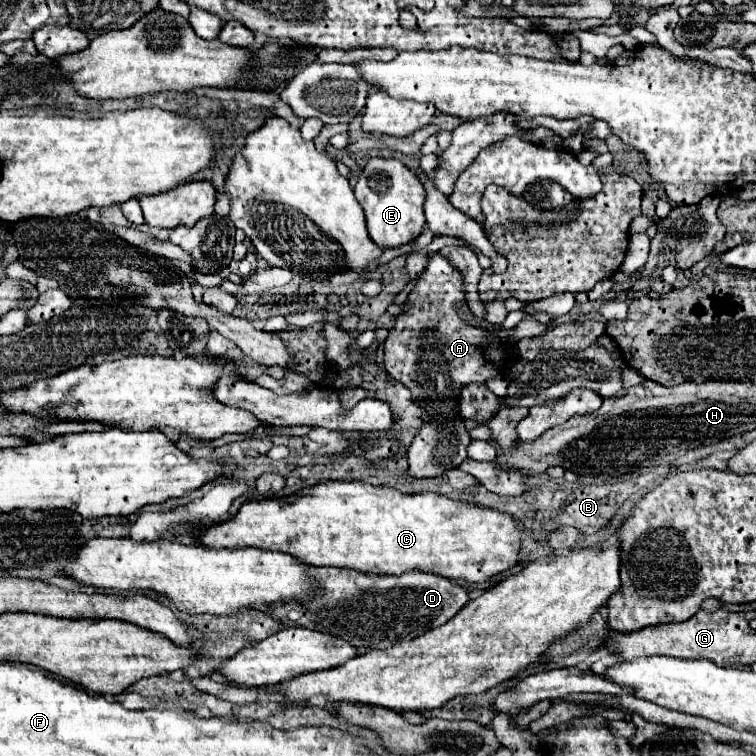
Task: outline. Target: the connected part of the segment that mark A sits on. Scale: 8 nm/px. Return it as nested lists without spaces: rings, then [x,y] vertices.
[[[439,253],[429,255],[427,269],[421,273],[415,291],[405,303],[405,313],[397,317],[397,323],[385,341],[383,363],[387,373],[411,389],[429,419],[429,423],[417,431],[411,447],[407,449],[407,473],[415,479],[441,477],[445,471],[459,467],[467,459],[471,437],[459,417],[459,393],[467,383],[485,383],[499,375],[505,359],[517,355],[517,347],[513,343],[493,337],[487,329],[465,325],[455,311],[455,305],[463,301],[465,293],[461,273]]]

